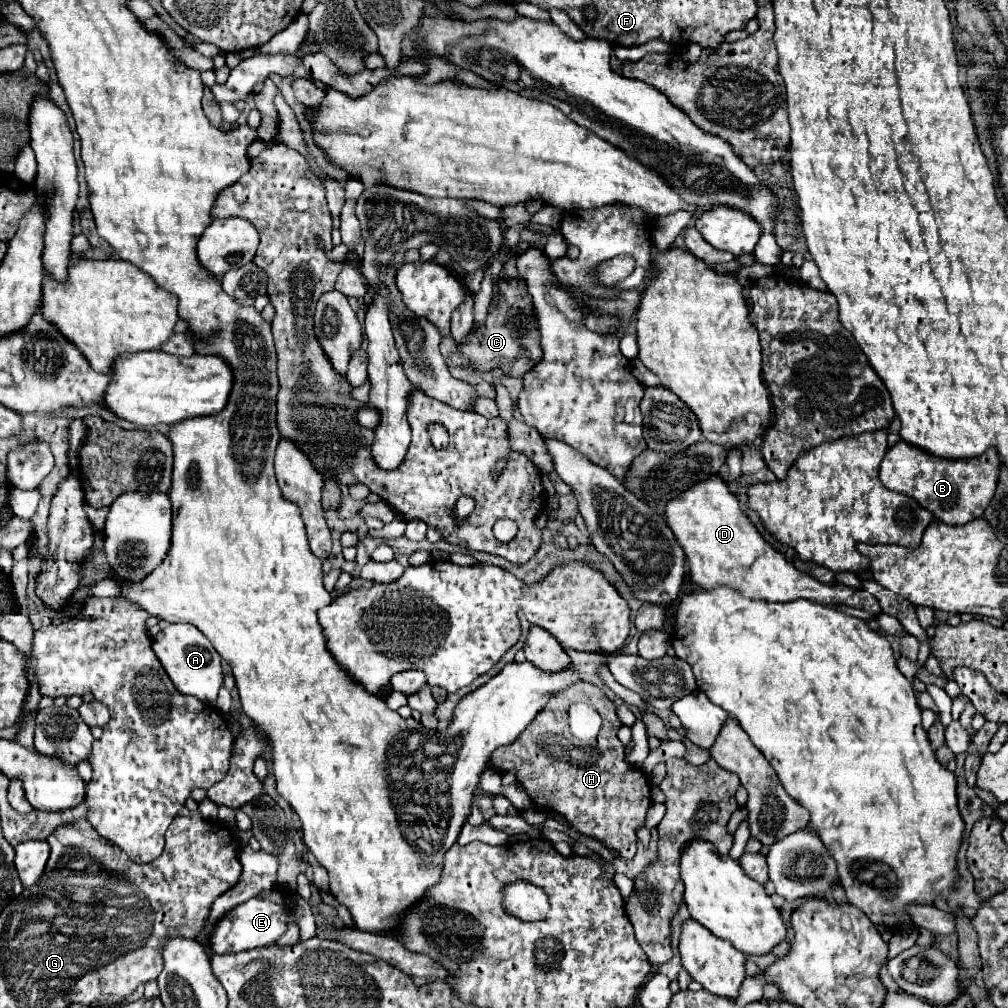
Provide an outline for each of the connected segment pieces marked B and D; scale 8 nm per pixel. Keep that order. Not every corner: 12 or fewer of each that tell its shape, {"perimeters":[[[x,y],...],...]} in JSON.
{"perimeters":[[[899,440],[879,478],[937,520],[967,524],[993,498],[997,450],[939,458]],[[719,476],[665,516],[703,590],[751,600],[877,598],[799,572],[759,534]]]}

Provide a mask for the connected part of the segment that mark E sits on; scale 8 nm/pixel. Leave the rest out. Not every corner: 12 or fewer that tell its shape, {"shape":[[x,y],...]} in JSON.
{"shape":[[267,898],[239,904],[217,924],[213,952],[271,946],[287,912]]}

